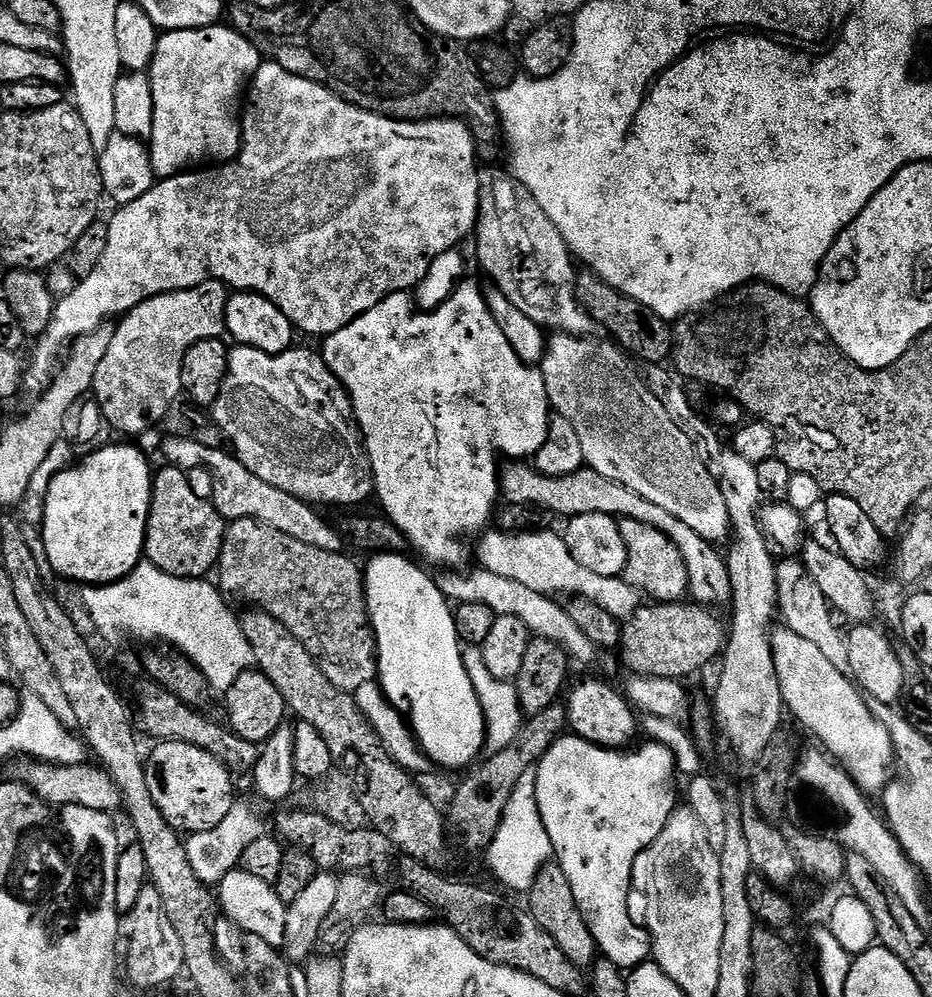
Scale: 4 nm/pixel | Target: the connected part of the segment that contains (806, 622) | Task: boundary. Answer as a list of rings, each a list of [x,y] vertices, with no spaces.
[[[784,558],[777,563],[776,595],[778,616],[783,627],[794,630],[794,634],[798,634],[801,638],[807,638],[811,644],[818,646],[818,650],[822,650],[824,657],[833,666],[838,666],[838,670],[847,673],[850,654],[845,633],[843,631],[840,633],[840,628],[836,625],[837,617],[834,615],[834,609],[829,604],[826,594],[822,594],[818,582],[814,582],[814,578],[799,559]]]

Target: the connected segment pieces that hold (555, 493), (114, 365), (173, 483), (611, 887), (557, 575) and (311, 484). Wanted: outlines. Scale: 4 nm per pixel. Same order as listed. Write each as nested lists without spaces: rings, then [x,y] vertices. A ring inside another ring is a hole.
[[[508,462],[505,465],[498,479],[500,496],[507,503],[527,508],[533,507],[545,513],[546,511],[557,512],[558,515],[564,516],[563,518],[582,514],[606,514],[625,520],[646,522],[646,526],[654,526],[662,530],[662,534],[666,534],[666,538],[670,538],[670,542],[678,546],[678,554],[682,554],[682,562],[686,562],[688,571],[688,596],[695,603],[705,606],[731,605],[732,583],[727,559],[716,549],[719,547],[713,541],[702,538],[702,534],[696,533],[695,530],[690,530],[686,522],[682,522],[682,518],[674,518],[670,510],[662,510],[662,506],[654,506],[654,502],[634,494],[634,490],[610,478],[602,478],[602,474],[596,473],[587,466],[579,468],[569,476],[544,476],[528,462]]]
[[[210,279],[190,290],[152,296],[128,311],[115,325],[116,333],[114,338],[110,338],[106,358],[98,362],[98,374],[94,374],[91,391],[109,429],[117,428],[120,432],[129,432],[136,436],[155,424],[157,427],[163,421],[170,406],[177,403],[182,396],[182,362],[186,358],[186,350],[203,340],[214,340],[225,335],[224,315],[229,295],[227,284],[223,284],[221,280]]]
[[[164,466],[152,477],[152,501],[148,511],[148,529],[144,535],[144,556],[171,576],[183,580],[207,577],[217,567],[224,545],[226,521],[211,499],[199,496],[188,481],[189,473],[183,468]]]
[[[575,734],[561,735],[550,746],[550,750],[544,755],[539,764],[536,765],[536,797],[538,798],[538,810],[542,814],[542,826],[546,826],[546,834],[550,834],[552,843],[552,854],[555,863],[560,865],[562,870],[566,870],[566,878],[570,878],[570,890],[574,890],[574,898],[577,906],[582,910],[582,918],[594,938],[599,955],[605,960],[614,962],[621,970],[631,970],[637,968],[639,964],[645,963],[652,955],[652,942],[646,927],[638,925],[632,921],[632,916],[628,913],[628,892],[633,891],[632,887],[632,867],[635,859],[651,845],[658,834],[661,834],[666,826],[667,819],[678,807],[676,800],[676,776],[678,769],[674,754],[666,746],[655,742],[644,742],[637,752],[633,750],[617,750],[614,748],[599,748],[596,744],[591,744],[589,740]]]
[[[488,530],[479,537],[480,545],[476,548],[479,567],[490,570],[490,574],[499,574],[502,578],[511,578],[514,582],[522,582],[522,586],[530,586],[530,590],[538,590],[538,594],[553,598],[583,598],[602,606],[611,616],[627,618],[635,614],[641,607],[642,597],[623,578],[619,576],[603,576],[594,574],[594,570],[586,570],[570,554],[563,535],[545,530],[531,532],[502,532]]]
[[[236,346],[228,354],[228,374],[224,377],[218,398],[210,406],[210,415],[216,421],[216,425],[224,431],[224,439],[230,445],[231,451],[236,459],[250,470],[262,482],[270,482],[278,490],[286,490],[286,494],[294,494],[294,498],[306,500],[313,506],[320,504],[360,504],[367,496],[373,495],[372,472],[368,469],[366,457],[364,455],[364,445],[360,438],[360,433],[352,419],[352,409],[348,402],[348,397],[343,388],[336,380],[336,375],[326,366],[323,355],[311,352],[308,348],[293,346],[286,352],[279,352],[277,356],[267,356],[262,350],[257,348],[245,348]]]

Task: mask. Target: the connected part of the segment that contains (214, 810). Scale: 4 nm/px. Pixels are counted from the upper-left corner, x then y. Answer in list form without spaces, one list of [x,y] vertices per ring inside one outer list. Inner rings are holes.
[[[162,740],[155,745],[152,753],[147,753],[144,769],[146,786],[150,786],[150,798],[158,810],[170,822],[170,826],[181,834],[191,834],[210,830],[230,814],[234,803],[232,797],[233,773],[214,754],[198,750],[186,742]]]

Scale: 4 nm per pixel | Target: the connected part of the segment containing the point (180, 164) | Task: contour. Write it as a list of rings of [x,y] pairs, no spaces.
[[[231,26],[165,32],[157,39],[150,69],[154,94],[154,126],[150,137],[153,177],[179,176],[201,166],[219,166],[235,160],[240,153],[242,101],[261,63],[260,51]]]

